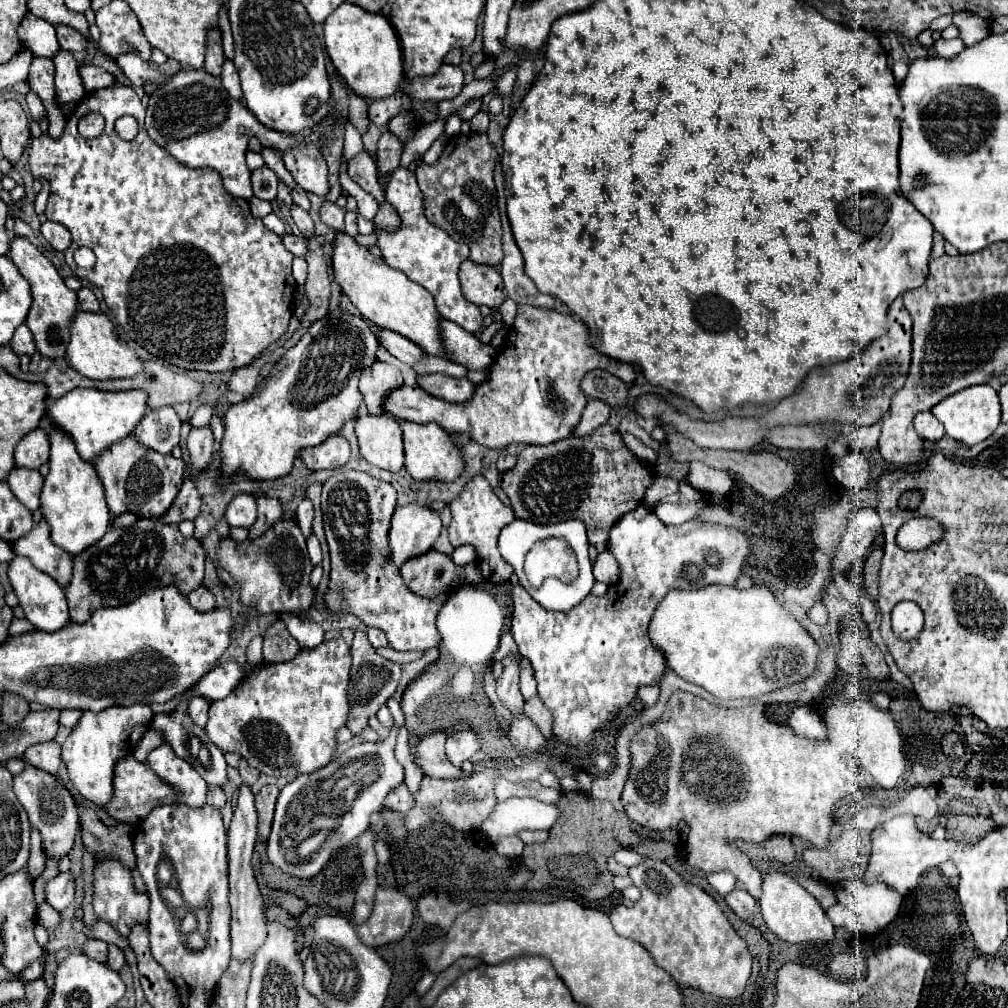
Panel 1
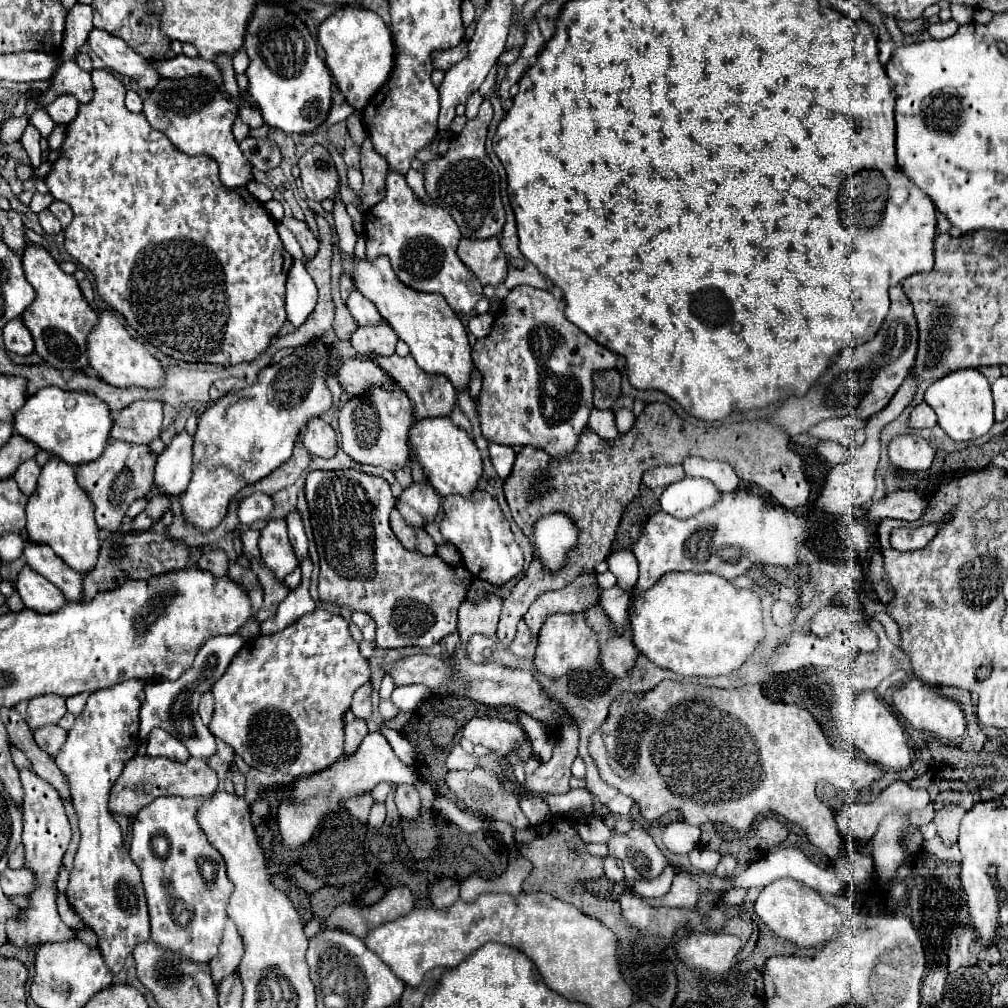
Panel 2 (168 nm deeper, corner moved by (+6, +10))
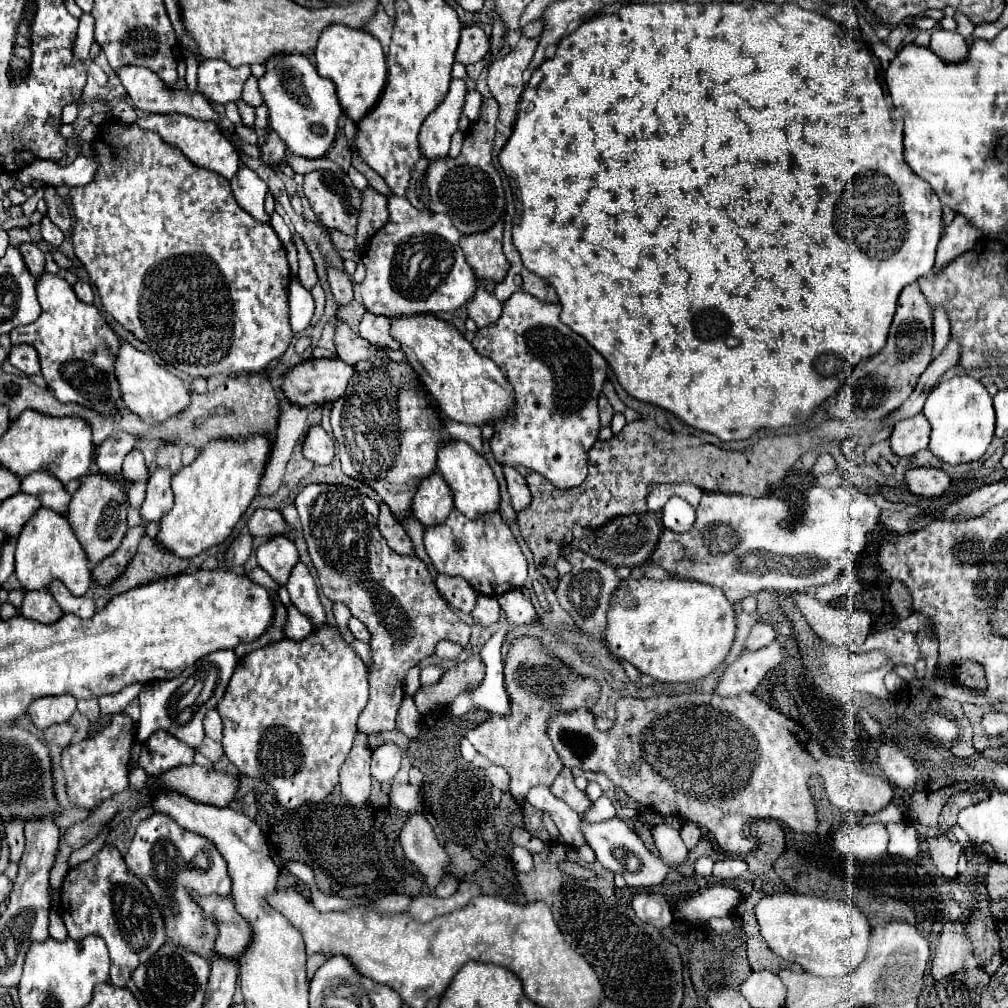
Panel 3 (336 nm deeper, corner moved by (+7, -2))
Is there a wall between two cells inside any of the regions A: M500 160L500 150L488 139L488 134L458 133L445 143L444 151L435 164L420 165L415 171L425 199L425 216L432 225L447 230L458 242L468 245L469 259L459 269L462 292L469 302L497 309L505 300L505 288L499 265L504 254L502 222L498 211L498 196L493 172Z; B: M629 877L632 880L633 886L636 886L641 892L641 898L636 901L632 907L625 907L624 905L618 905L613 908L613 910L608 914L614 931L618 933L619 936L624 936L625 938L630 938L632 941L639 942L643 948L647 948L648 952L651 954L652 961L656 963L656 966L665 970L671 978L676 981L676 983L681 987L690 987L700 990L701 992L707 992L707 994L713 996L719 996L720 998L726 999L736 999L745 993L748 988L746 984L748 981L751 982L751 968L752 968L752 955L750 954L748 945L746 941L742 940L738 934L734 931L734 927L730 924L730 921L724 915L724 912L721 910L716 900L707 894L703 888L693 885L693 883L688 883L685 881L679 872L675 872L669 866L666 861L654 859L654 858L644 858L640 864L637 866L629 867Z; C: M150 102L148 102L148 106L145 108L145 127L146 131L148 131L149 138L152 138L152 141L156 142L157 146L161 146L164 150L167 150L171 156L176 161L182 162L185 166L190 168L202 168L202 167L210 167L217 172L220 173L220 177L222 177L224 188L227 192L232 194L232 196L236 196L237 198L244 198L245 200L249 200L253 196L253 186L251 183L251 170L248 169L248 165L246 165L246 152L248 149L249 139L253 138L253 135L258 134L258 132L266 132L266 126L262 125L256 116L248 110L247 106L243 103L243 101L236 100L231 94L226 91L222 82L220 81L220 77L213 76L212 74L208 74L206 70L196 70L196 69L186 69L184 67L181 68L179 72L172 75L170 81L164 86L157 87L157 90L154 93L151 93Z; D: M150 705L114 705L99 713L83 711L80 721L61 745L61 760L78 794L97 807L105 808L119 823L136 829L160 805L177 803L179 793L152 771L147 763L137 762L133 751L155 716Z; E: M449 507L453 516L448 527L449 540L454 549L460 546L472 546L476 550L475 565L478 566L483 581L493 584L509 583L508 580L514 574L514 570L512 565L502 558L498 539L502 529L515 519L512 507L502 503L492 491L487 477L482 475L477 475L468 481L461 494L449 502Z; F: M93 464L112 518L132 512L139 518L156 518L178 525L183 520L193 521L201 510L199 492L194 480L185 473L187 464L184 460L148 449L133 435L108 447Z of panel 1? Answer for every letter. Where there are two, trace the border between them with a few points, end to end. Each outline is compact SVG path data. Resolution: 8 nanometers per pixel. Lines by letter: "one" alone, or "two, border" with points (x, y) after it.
A: two, border (468, 259), (480, 264), (498, 267)
B: one
C: one
D: two, border (132, 755), (124, 757), (115, 765), (112, 779), (112, 796), (106, 807)
E: one
F: two, border (187, 477), (182, 482), (174, 500), (161, 518)

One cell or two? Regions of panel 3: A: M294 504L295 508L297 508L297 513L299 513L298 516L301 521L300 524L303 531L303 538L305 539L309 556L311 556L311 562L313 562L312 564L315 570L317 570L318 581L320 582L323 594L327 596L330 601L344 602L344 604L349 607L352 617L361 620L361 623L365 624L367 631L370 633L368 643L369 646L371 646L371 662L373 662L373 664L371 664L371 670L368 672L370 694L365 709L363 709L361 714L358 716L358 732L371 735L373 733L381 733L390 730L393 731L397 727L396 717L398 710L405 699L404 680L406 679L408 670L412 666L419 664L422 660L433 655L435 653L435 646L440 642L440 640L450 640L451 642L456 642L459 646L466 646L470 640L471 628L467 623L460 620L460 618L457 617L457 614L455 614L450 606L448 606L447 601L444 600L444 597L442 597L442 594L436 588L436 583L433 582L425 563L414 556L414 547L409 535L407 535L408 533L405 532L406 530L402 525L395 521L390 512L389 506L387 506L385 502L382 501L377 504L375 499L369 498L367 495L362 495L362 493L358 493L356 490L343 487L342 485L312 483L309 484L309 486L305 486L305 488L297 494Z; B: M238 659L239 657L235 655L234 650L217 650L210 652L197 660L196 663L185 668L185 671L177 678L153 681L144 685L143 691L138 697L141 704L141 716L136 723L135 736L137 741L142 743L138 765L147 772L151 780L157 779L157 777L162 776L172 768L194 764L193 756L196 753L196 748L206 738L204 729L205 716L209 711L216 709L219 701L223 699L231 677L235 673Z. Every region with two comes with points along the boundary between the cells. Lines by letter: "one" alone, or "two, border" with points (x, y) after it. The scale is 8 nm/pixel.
A: two, border (379, 504), (377, 508), (377, 531), (392, 549), (398, 553), (413, 555)
B: two, border (142, 743), (159, 728), (164, 729), (195, 749)

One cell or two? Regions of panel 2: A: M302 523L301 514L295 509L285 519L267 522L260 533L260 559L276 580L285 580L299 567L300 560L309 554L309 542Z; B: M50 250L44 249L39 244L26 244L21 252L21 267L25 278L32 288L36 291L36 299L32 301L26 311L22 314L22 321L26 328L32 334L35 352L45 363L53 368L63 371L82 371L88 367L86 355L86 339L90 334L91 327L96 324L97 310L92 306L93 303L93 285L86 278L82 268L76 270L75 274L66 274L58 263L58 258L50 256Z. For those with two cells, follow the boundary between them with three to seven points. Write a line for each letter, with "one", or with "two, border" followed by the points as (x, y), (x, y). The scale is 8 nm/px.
A: two, border (285, 519), (289, 541), (299, 560)
B: two, border (73, 275), (79, 290), (91, 304)

